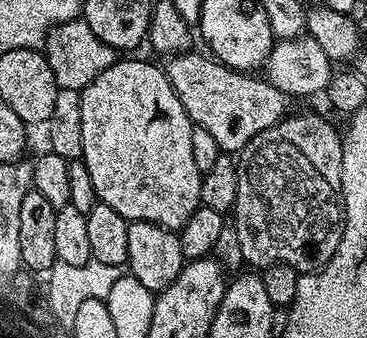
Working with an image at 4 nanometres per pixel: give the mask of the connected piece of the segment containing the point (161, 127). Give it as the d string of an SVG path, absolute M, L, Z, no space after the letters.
M117 59L113 65L106 67L98 79L94 79L84 89L80 90L80 102L82 103L82 160L90 173L93 181L94 191L99 204L106 207L114 207L118 215L122 215L125 221L145 221L161 225L164 229L179 231L180 228L194 215L194 211L199 209L200 204L200 179L202 174L198 171L198 166L194 163L194 147L190 143L192 130L194 128L192 120L186 115L186 107L178 99L174 87L170 87L170 79L163 68L151 65L148 61L124 61Z

